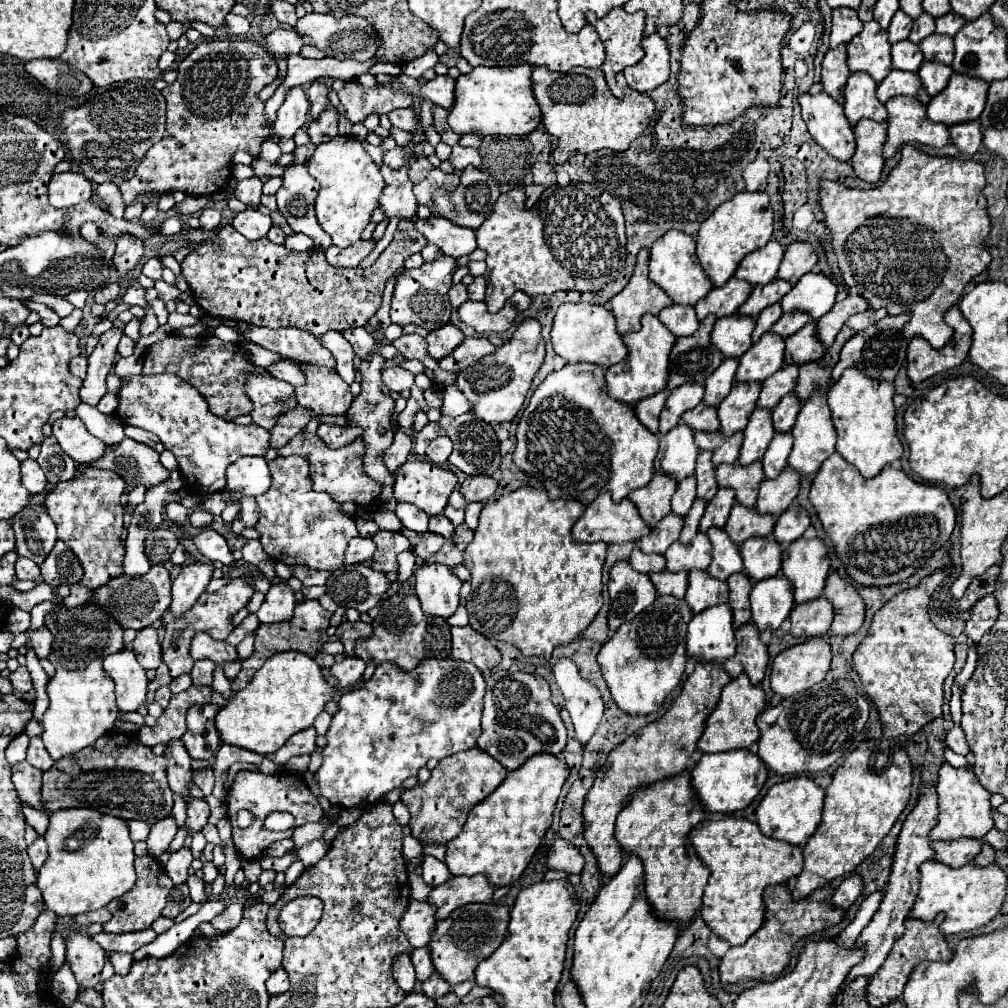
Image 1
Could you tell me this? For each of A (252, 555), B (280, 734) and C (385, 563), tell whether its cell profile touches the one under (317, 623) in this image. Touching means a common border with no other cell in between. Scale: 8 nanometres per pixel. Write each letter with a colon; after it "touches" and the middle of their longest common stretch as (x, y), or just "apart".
A: apart
B: touches (279, 652)
C: apart

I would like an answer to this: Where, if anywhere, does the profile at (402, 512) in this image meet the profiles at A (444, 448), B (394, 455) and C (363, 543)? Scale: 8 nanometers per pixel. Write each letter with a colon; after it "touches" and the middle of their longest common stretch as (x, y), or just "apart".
A: apart
B: apart
C: apart

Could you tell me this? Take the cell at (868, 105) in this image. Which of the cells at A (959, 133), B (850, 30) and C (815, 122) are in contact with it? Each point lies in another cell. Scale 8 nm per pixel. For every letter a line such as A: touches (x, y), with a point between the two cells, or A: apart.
A: apart
B: apart
C: touches (845, 116)

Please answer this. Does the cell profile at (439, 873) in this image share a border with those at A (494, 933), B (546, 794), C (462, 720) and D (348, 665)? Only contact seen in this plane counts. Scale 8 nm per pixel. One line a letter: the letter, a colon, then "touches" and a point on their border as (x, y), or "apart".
A: apart
B: touches (447, 868)
C: apart
D: apart

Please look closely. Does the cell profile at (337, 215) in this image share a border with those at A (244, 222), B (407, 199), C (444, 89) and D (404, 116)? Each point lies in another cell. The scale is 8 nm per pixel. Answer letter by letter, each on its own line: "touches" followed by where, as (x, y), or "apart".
A: apart
B: touches (384, 186)
C: apart
D: apart

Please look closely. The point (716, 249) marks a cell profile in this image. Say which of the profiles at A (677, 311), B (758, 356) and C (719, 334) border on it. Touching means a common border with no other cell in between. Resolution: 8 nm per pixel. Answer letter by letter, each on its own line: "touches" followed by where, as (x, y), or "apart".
A: apart
B: apart
C: apart

